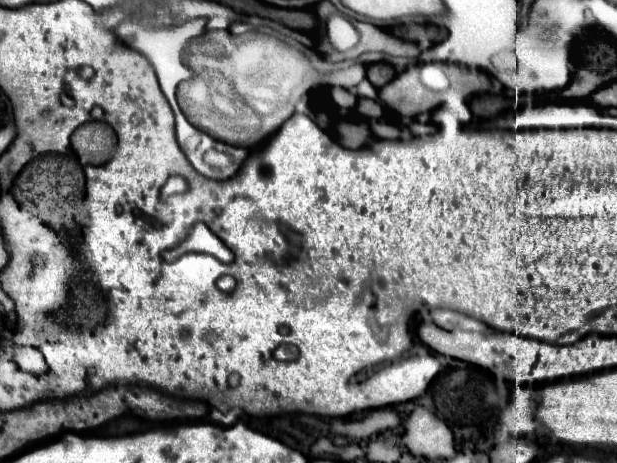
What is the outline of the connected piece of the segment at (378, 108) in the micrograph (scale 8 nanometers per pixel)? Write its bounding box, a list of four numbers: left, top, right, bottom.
[355,97,383,119]

